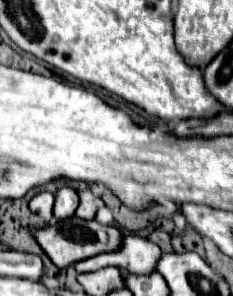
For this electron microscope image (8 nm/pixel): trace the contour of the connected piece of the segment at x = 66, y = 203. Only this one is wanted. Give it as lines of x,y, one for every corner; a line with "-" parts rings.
63,185
63,187
59,187
57,193
55,193
55,211
53,211
53,215
55,215
57,219
67,219
67,217
71,217
71,215
75,213
77,205
79,205
77,191
75,191
73,187

